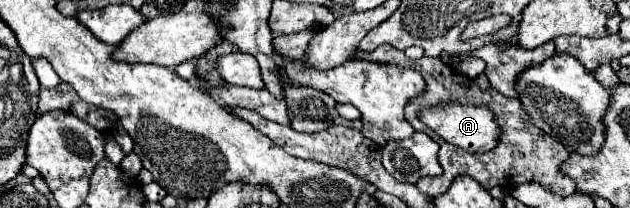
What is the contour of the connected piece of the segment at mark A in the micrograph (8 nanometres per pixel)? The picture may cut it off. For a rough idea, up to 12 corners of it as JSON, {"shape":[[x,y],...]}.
{"shape":[[436,106],[420,120],[466,152],[500,142],[490,108]]}

